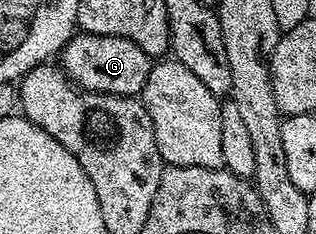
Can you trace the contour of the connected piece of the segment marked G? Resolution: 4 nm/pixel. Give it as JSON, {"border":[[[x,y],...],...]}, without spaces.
{"border":[[[77,32],[64,44],[58,54],[58,65],[73,86],[85,93],[109,93],[119,97],[143,94],[150,75],[153,58],[148,57],[136,43],[125,37]]]}

